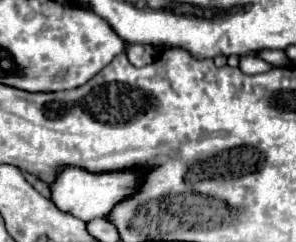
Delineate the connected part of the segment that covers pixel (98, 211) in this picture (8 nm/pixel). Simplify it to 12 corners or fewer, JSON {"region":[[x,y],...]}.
{"region":[[65,166],[51,200],[85,222],[139,194],[147,168]]}

